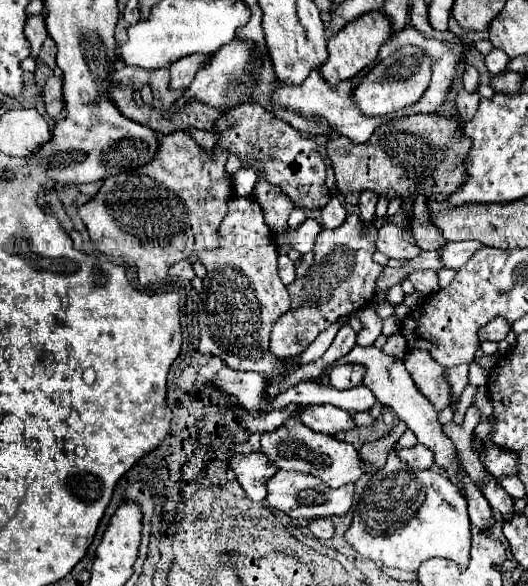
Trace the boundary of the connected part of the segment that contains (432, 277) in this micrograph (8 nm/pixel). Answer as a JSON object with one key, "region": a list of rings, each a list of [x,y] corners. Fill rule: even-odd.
{"region":[[[431,269],[425,271],[413,271],[407,275],[407,279],[413,283],[413,287],[425,295],[431,295],[435,291],[439,291],[439,281],[437,281],[437,273]]]}

